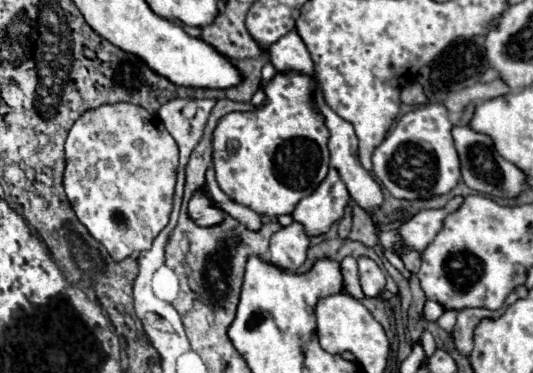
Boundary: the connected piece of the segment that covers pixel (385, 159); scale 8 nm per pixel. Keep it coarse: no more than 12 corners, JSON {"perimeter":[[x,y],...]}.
{"perimeter":[[424,104],[376,148],[394,198],[450,192],[460,178],[450,112]]}

